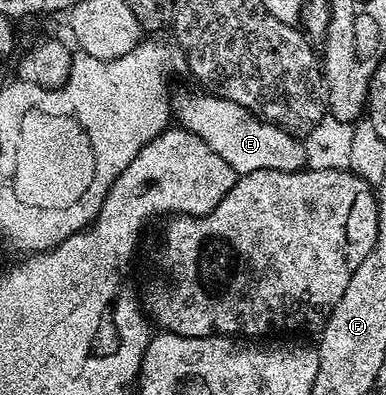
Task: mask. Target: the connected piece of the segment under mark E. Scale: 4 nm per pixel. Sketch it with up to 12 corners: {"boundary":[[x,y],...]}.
{"boundary":[[183,97],[173,113],[237,175],[300,171],[298,137],[236,102]]}

